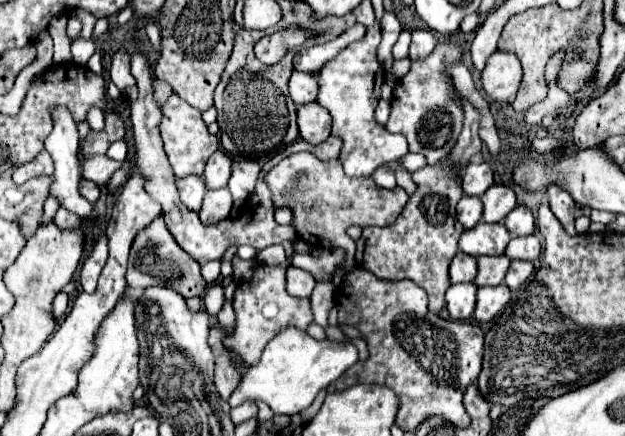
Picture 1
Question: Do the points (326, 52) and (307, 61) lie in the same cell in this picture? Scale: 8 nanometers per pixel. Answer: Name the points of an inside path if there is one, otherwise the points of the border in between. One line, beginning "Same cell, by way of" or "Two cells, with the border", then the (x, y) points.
Same cell, by way of (316, 59)

